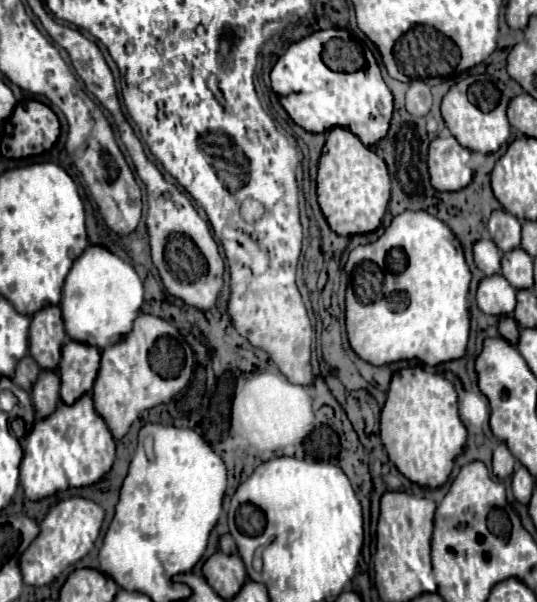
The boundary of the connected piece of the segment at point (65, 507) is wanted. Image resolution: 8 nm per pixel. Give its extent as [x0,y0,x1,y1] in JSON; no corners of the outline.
[18,496,104,586]

